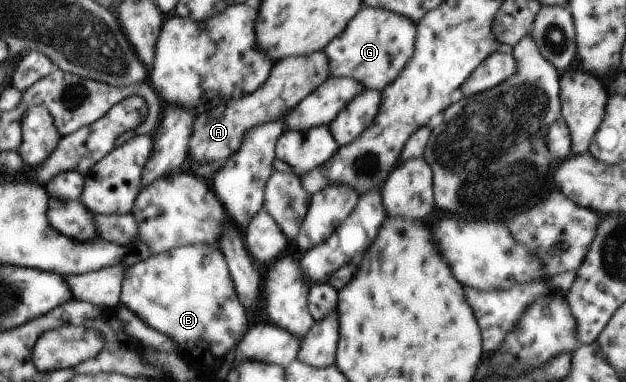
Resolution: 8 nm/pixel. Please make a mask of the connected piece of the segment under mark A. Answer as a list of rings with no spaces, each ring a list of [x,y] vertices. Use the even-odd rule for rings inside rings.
[[[324,51],[278,60],[268,76],[268,82],[264,82],[260,90],[250,96],[224,102],[194,120],[192,136],[188,140],[188,158],[192,162],[214,162],[228,158],[240,148],[248,131],[282,119],[329,77],[329,58]]]

